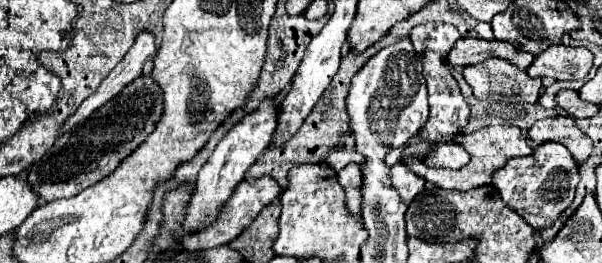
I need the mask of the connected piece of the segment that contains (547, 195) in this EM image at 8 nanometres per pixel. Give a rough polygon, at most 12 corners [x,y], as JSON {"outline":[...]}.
{"outline":[[562,143],[508,159],[492,185],[530,227],[572,203],[578,165]]}

